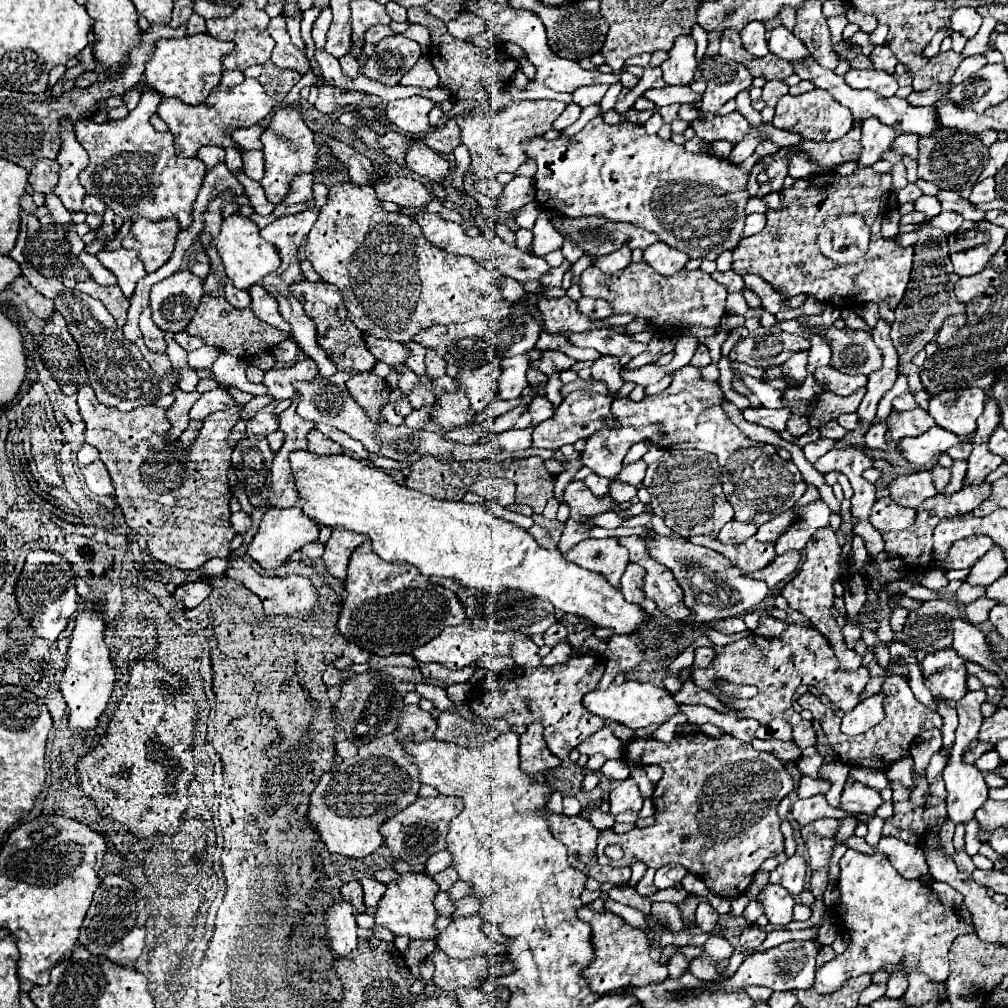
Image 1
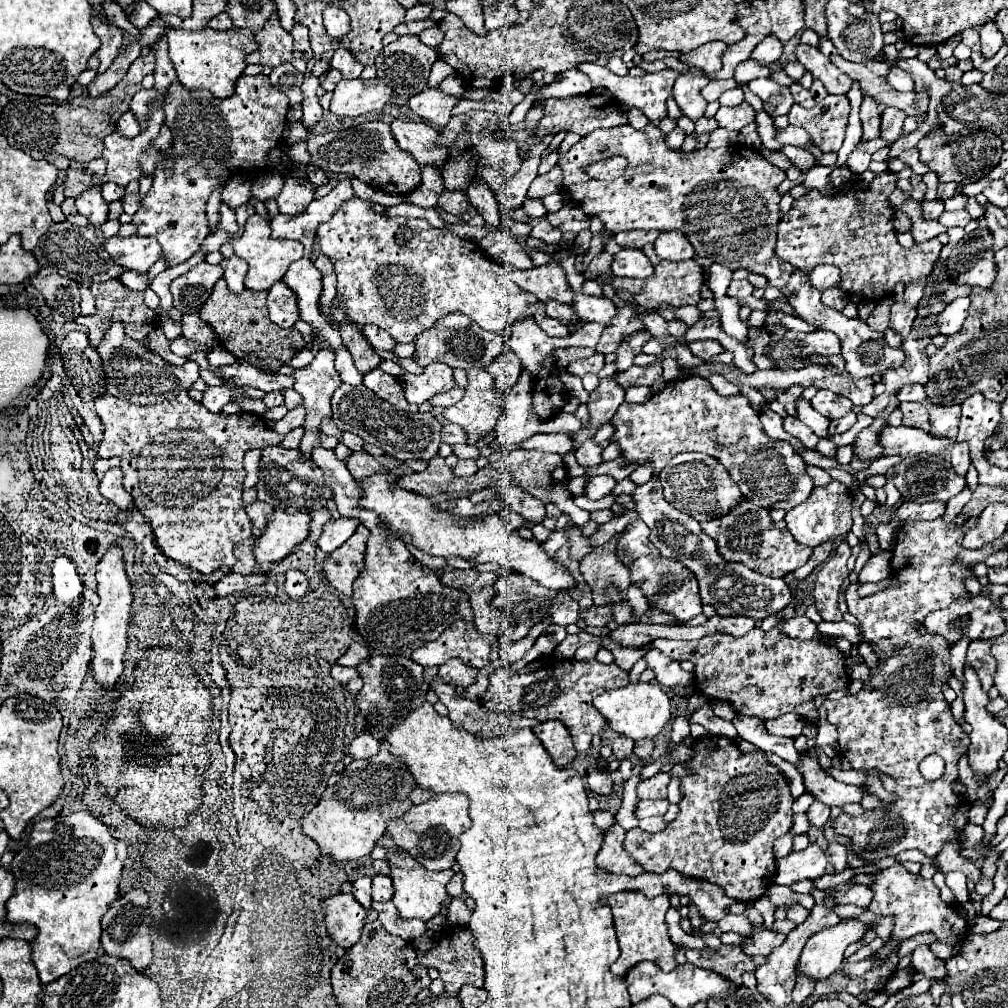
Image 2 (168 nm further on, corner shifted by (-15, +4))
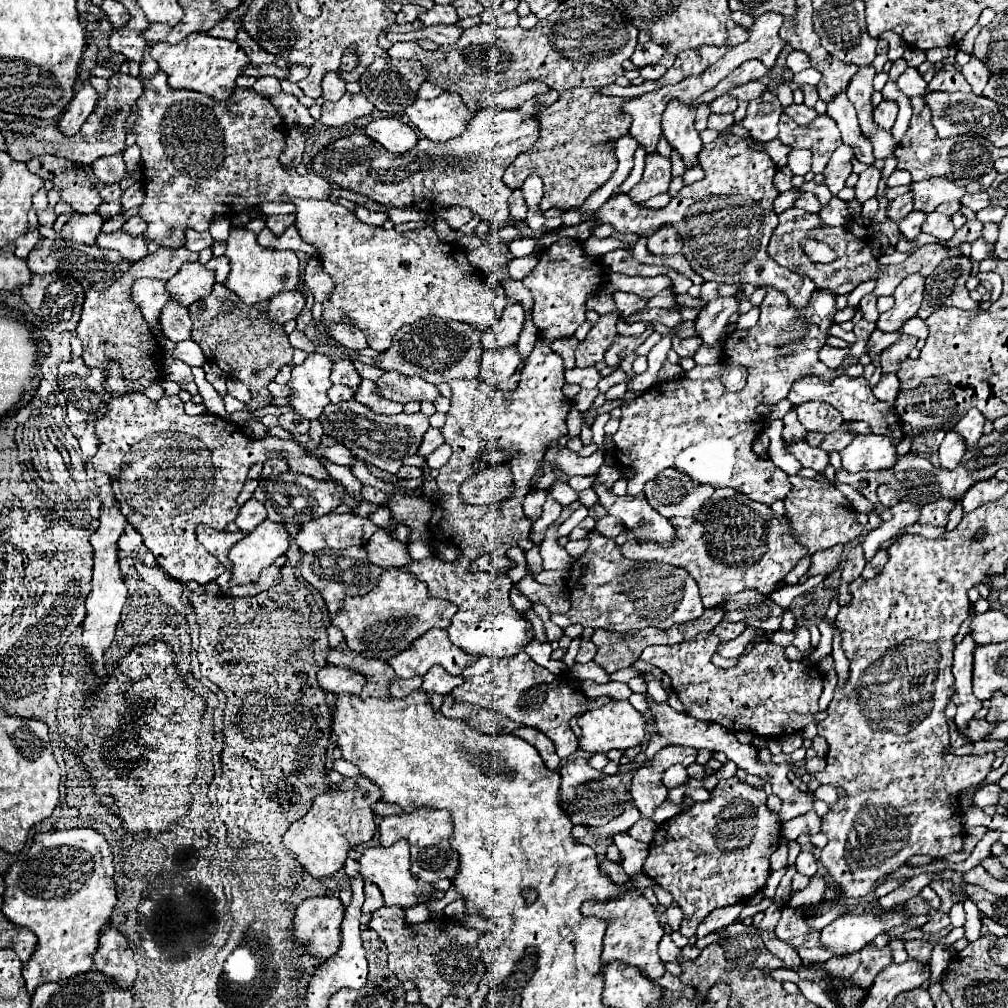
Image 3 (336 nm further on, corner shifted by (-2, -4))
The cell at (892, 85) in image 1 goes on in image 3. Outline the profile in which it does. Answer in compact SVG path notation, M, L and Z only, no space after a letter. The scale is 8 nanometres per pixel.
M907 68L899 80L897 80L897 86L899 90L905 94L905 96L921 96L925 94L927 90L927 82L921 78L921 74L917 72L917 68Z

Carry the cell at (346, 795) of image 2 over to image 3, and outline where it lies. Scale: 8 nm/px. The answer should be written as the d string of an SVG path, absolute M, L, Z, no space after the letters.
M345 778L341 786L335 786L313 800L311 810L285 832L283 842L313 878L329 878L343 868L347 852L353 846L363 844L375 836L377 820L371 804L375 804L379 798L381 790L367 778Z

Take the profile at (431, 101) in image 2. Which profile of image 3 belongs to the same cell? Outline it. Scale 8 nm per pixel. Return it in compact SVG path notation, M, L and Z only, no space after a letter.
M449 90L433 100L415 100L405 112L423 136L439 142L463 134L463 128L473 118L473 112L465 108L459 94Z

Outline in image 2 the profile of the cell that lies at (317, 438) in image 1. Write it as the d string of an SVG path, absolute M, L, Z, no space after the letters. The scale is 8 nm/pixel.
M360 450L360 452L352 452L348 458L346 458L346 466L350 470L350 474L360 480L360 478L366 478L368 474L374 474L374 472L386 472L384 466L380 466L374 456L370 456L368 452Z

